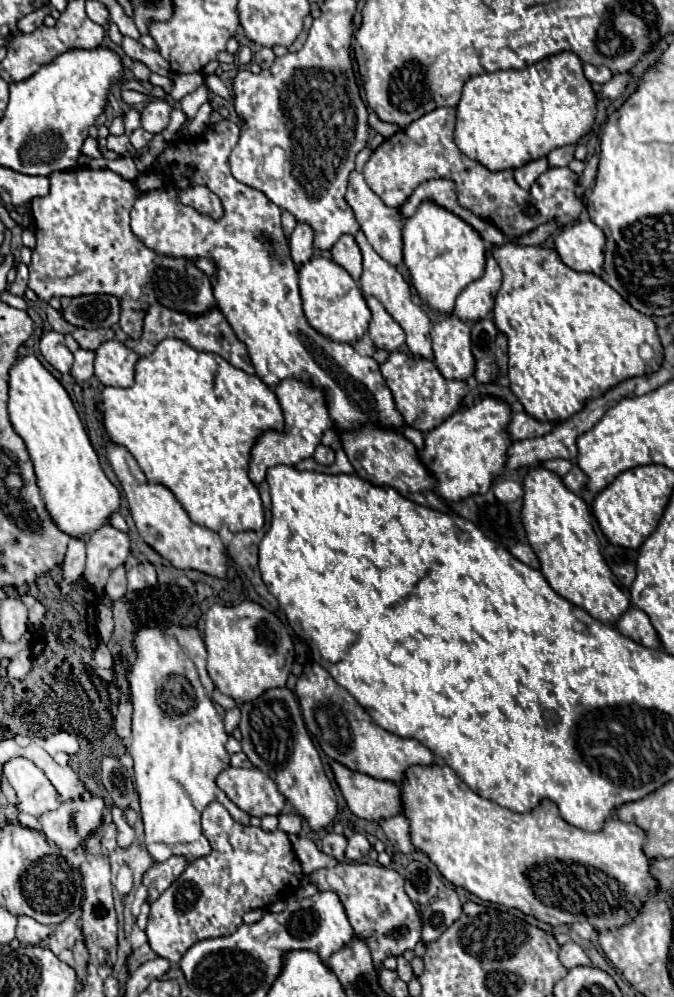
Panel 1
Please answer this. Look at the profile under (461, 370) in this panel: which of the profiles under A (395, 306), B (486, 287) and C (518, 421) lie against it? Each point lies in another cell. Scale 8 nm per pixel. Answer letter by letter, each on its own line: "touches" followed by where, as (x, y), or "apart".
A: touches (430, 341)
B: touches (459, 318)
C: apart

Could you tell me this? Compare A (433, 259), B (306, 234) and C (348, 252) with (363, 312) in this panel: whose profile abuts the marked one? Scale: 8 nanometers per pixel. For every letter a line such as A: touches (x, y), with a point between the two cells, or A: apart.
A: apart
B: touches (308, 259)
C: touches (345, 270)

